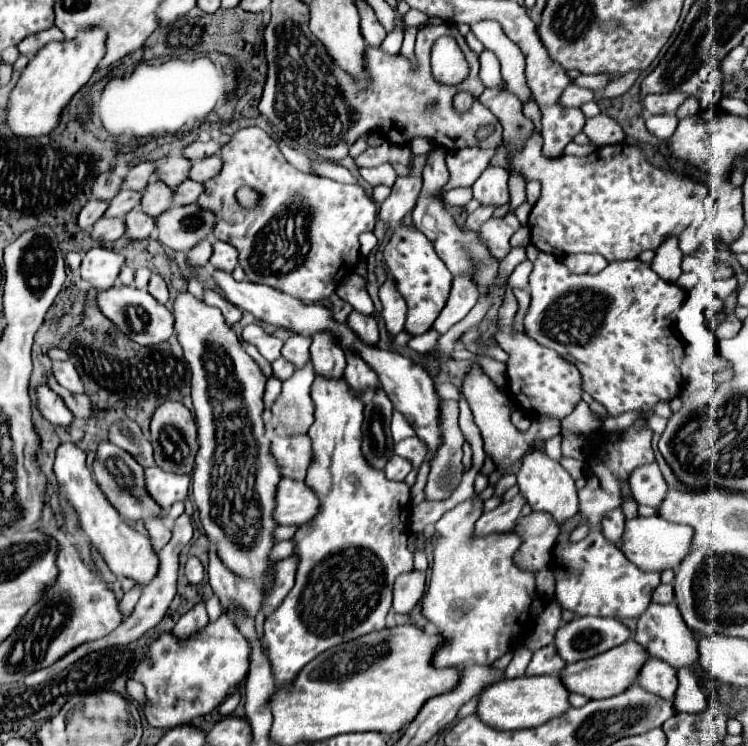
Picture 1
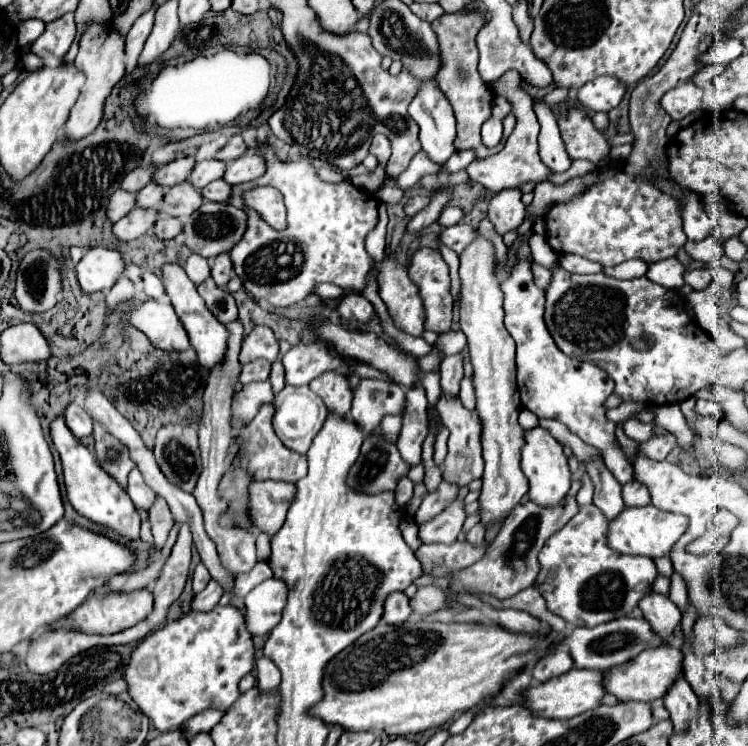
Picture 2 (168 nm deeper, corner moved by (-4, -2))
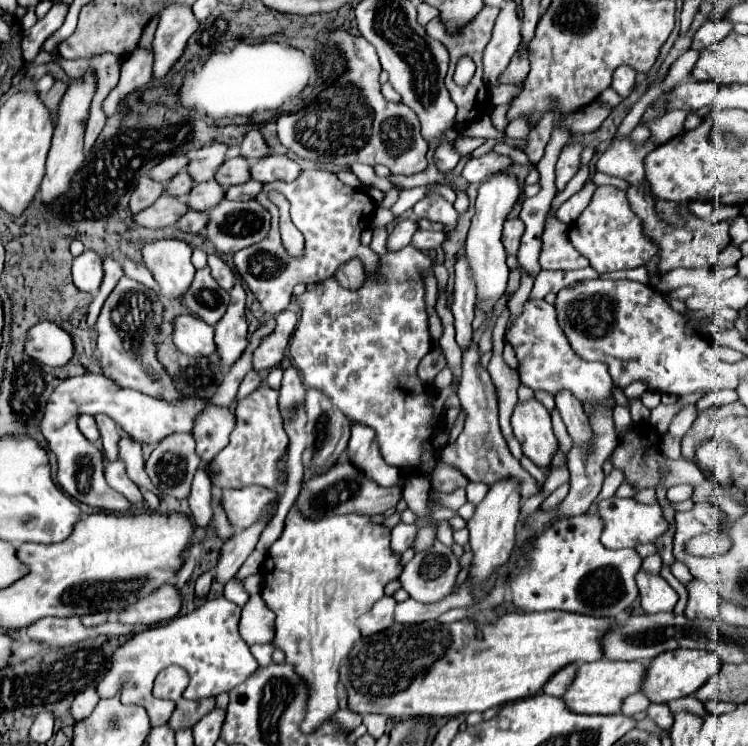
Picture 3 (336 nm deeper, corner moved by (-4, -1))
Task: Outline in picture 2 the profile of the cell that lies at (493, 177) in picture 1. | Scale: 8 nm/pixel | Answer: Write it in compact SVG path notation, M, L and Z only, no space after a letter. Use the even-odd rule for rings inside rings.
M517 188L501 190L491 202L489 202L489 220L497 234L507 234L511 230L517 230L523 224L525 218L525 206L521 202L521 192Z

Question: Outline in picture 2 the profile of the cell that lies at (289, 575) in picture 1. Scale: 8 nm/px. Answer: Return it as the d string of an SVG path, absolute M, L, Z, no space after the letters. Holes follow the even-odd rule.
M269 578L255 586L245 598L245 626L253 636L269 634L281 620L283 604L287 602L287 586L281 580Z

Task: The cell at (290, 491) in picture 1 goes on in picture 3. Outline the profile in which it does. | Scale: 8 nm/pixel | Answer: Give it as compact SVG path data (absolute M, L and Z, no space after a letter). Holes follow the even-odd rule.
M241 487L223 491L223 509L237 529L247 529L257 521L269 523L277 503L277 491L267 487Z

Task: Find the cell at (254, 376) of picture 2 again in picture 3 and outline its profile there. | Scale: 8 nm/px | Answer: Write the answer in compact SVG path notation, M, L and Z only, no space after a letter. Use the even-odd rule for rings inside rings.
M249 371L249 373L245 375L245 379L241 381L241 387L239 387L237 397L239 397L239 399L247 397L247 395L249 395L249 393L253 393L261 383L263 383L263 379L259 377L259 373L257 373L257 371Z

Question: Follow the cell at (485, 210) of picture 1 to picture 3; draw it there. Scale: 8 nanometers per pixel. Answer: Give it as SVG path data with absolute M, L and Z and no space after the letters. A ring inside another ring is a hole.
M419 229L419 231L413 235L411 245L413 245L415 249L437 249L437 247L441 247L445 241L447 241L447 235L445 235L443 231L421 231L421 229Z

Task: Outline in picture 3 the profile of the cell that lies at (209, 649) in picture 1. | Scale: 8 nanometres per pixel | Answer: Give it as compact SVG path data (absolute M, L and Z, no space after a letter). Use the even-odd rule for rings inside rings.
M219 597L209 599L195 611L187 615L179 615L167 623L155 625L151 629L143 629L135 633L125 645L121 645L111 657L111 669L97 685L97 693L101 697L119 695L123 703L135 703L145 707L151 719L151 727L161 727L169 721L175 703L169 699L153 697L153 681L169 665L183 667L191 683L185 689L185 699L205 699L217 697L221 693L229 693L233 687L243 683L249 675L257 671L257 659L251 655L249 645L243 643L237 623L239 623L241 607Z

